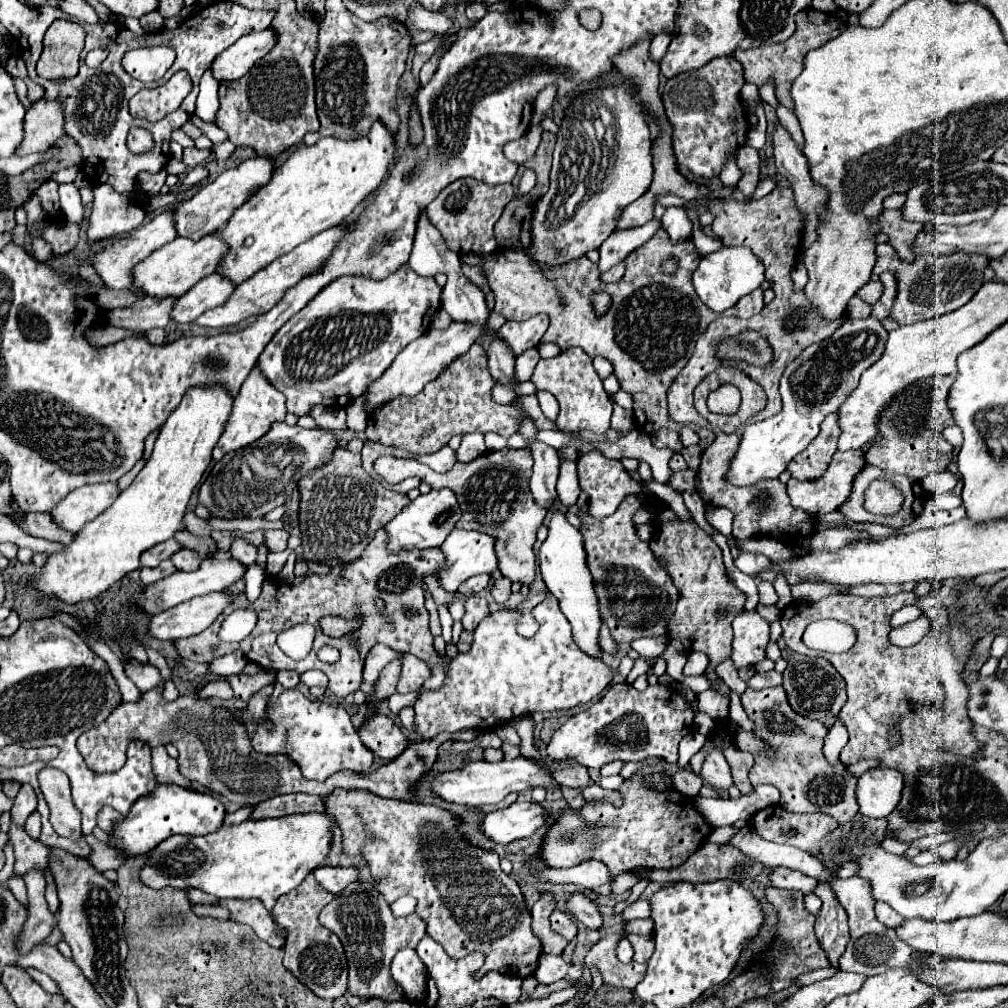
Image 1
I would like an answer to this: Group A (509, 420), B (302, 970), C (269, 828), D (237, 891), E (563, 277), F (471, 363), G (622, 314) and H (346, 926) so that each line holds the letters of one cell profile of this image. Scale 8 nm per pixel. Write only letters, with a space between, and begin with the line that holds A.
A F
B
C D
E G
H

